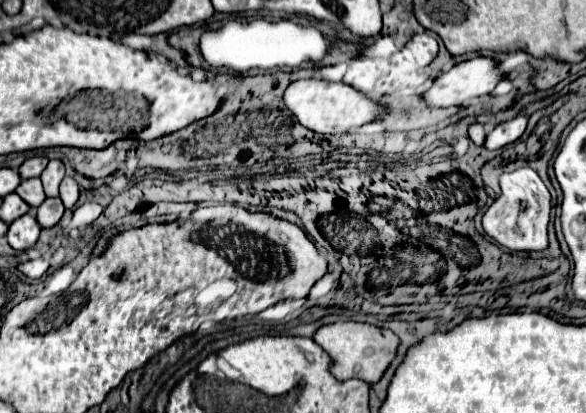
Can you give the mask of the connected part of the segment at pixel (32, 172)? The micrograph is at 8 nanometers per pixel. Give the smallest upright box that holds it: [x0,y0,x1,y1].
[20,155,48,179]

